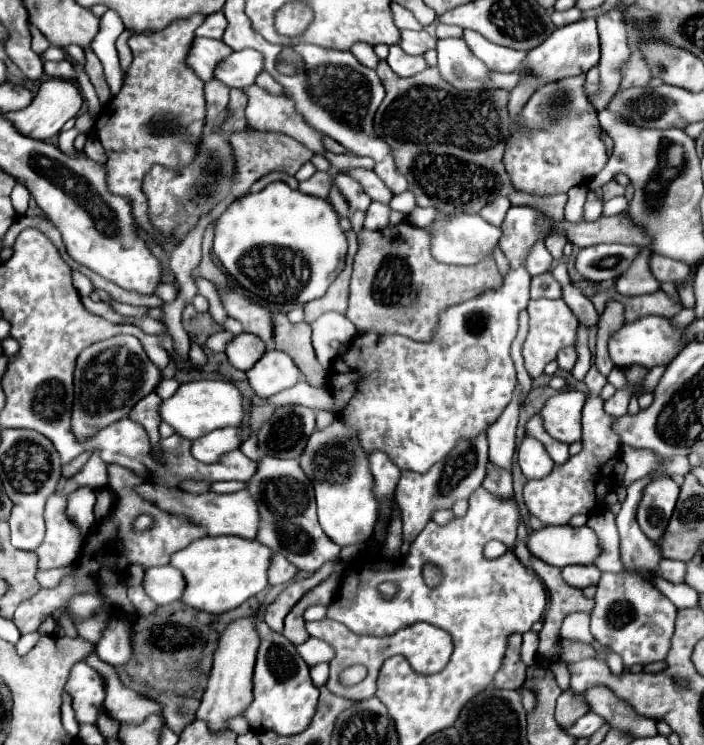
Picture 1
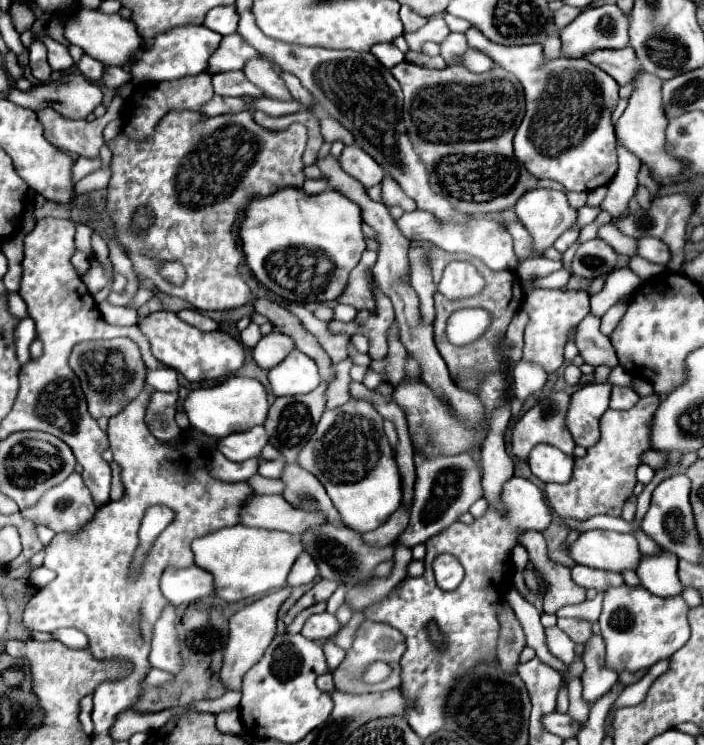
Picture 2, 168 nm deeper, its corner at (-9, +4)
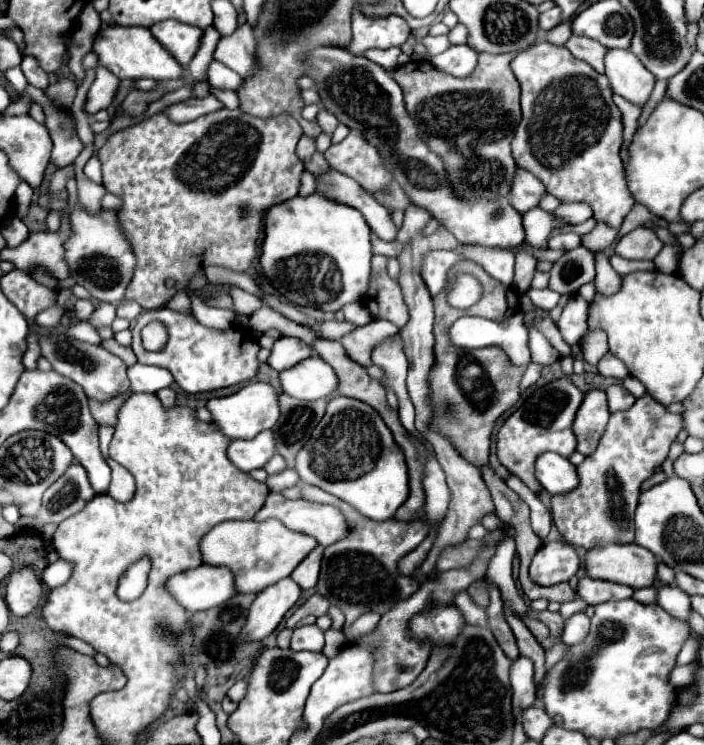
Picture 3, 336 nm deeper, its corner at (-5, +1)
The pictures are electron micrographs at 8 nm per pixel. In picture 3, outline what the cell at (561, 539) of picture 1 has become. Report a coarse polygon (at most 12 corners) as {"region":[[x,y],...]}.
{"region":[[638,544],[586,554],[588,576],[634,590],[656,582],[658,558]]}

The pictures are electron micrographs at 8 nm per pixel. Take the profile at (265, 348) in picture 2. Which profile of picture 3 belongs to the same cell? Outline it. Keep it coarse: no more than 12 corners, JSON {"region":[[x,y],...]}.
{"region":[[284,336],[276,340],[268,364],[282,372],[314,356],[310,344]]}

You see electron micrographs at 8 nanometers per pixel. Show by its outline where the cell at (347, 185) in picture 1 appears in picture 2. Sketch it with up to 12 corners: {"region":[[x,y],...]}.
{"region":[[358,145],[344,149],[340,167],[364,189],[378,185],[384,169]]}

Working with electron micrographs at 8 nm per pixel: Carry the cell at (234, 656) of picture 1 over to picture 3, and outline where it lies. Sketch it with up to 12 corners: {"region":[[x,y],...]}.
{"region":[[284,578],[260,590],[250,606],[244,640],[264,640],[300,598]]}

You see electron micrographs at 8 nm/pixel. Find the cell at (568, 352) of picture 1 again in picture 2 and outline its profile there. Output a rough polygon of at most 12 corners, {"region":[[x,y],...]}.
{"region":[[600,319],[576,329],[578,355],[588,365],[616,367],[618,359]]}

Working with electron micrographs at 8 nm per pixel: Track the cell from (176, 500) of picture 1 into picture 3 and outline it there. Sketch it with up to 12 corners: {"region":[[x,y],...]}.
{"region":[[276,492],[254,520],[278,518],[322,546],[350,530],[334,506]]}

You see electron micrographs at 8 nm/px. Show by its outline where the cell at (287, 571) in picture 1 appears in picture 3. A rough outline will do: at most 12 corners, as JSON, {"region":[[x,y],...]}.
{"region":[[324,546],[296,566],[292,578],[302,590],[316,586]]}

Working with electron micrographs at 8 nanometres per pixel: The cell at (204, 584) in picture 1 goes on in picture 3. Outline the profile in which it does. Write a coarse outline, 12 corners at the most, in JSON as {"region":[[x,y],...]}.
{"region":[[276,520],[222,522],[200,542],[240,594],[264,590],[318,546]]}

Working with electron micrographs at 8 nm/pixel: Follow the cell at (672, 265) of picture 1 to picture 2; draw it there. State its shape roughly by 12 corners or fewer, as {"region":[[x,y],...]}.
{"region":[[654,237],[638,241],[638,255],[658,265],[670,263],[666,243]]}

